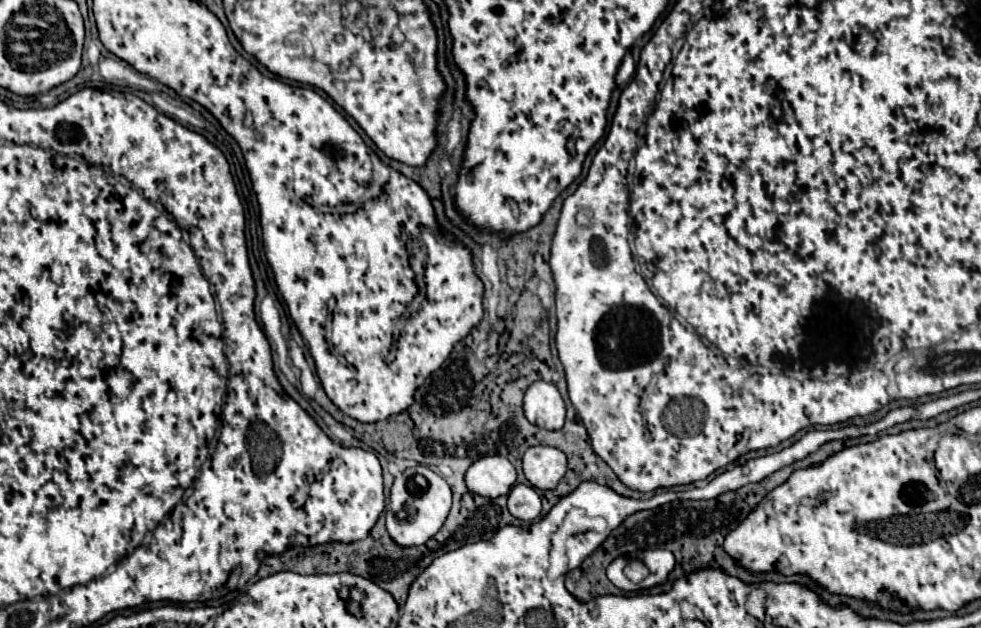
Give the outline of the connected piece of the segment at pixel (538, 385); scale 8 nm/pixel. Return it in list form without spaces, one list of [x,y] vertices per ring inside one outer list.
[[[533,382],[523,398],[523,410],[531,424],[559,430],[565,422],[565,402],[551,382]]]

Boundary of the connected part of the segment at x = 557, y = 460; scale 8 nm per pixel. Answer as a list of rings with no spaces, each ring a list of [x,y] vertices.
[[[531,446],[523,454],[523,472],[531,486],[551,490],[559,484],[567,470],[567,458],[553,446]]]

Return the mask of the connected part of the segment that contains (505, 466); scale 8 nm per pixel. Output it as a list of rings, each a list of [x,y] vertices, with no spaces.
[[[485,456],[471,464],[465,474],[467,488],[485,498],[507,494],[515,484],[515,466],[505,456]]]

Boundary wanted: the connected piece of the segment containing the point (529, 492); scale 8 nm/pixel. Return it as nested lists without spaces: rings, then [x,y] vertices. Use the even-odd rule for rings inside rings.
[[[517,484],[509,492],[509,512],[519,520],[535,520],[541,514],[541,498],[537,490]]]

